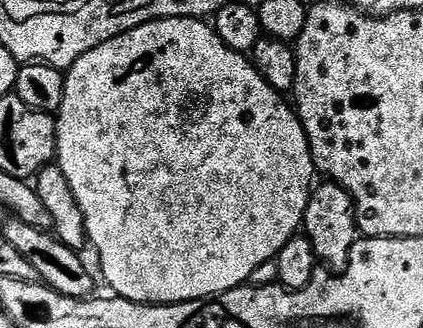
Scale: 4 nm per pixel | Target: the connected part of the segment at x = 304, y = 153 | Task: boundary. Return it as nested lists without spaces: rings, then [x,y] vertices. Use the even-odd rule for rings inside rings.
[[[173,16],[153,20],[121,32],[116,38],[88,50],[65,73],[64,102],[56,113],[58,121],[58,169],[68,178],[72,194],[84,214],[89,247],[98,251],[102,276],[110,283],[115,297],[137,304],[187,304],[193,300],[210,300],[228,290],[243,287],[253,272],[261,273],[268,261],[294,236],[299,235],[306,219],[310,193],[315,187],[316,169],[310,143],[297,111],[283,93],[277,92],[254,68],[243,53],[220,42],[213,27],[197,16]]]

